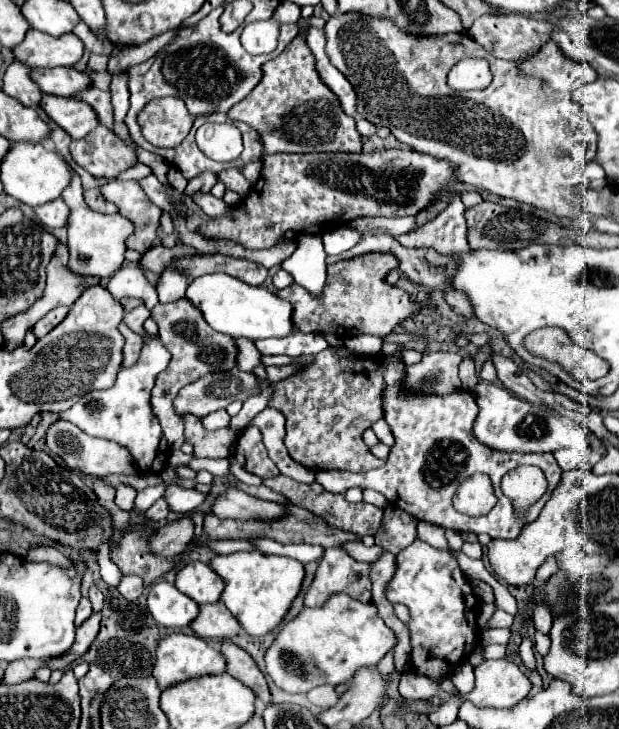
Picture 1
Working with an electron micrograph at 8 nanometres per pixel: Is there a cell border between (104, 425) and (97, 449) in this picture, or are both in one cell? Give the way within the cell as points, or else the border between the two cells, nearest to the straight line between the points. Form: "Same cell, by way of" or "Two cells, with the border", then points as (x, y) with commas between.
Two cells, with the border (59, 419), (75, 423), (89, 436), (110, 440), (123, 448), (127, 448), (135, 459), (139, 472)

